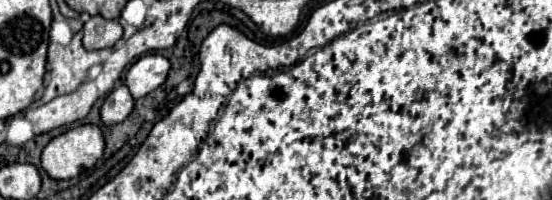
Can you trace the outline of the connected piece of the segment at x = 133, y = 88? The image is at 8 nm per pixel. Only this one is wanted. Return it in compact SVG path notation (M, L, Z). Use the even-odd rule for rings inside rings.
M143 55L129 67L125 85L129 87L133 99L141 99L147 93L155 91L165 81L167 73L169 61L163 55Z

